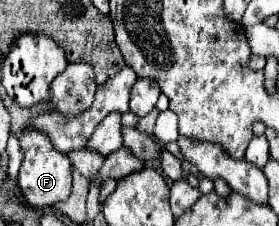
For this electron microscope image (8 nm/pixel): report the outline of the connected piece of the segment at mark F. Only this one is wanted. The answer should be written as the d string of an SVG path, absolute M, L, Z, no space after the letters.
M25 130L19 136L19 144L23 150L23 164L19 170L19 186L23 190L23 196L31 206L55 206L57 202L63 202L71 194L71 160L67 154L59 152L49 136L41 130Z

